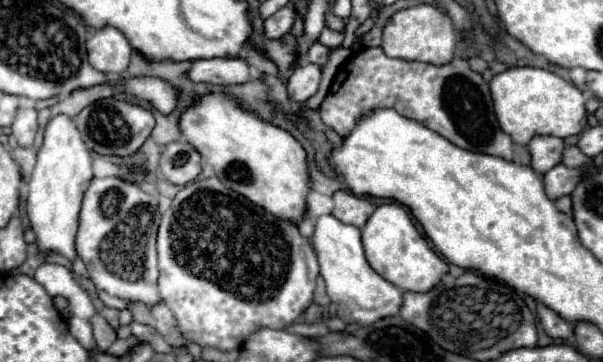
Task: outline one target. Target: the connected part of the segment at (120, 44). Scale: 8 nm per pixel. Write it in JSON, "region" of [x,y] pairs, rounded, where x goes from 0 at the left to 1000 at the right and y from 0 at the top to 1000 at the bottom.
{"region":[[[191,75],[154,86],[144,108],[148,174],[177,207],[204,207],[214,185],[217,141],[211,102]]]}

